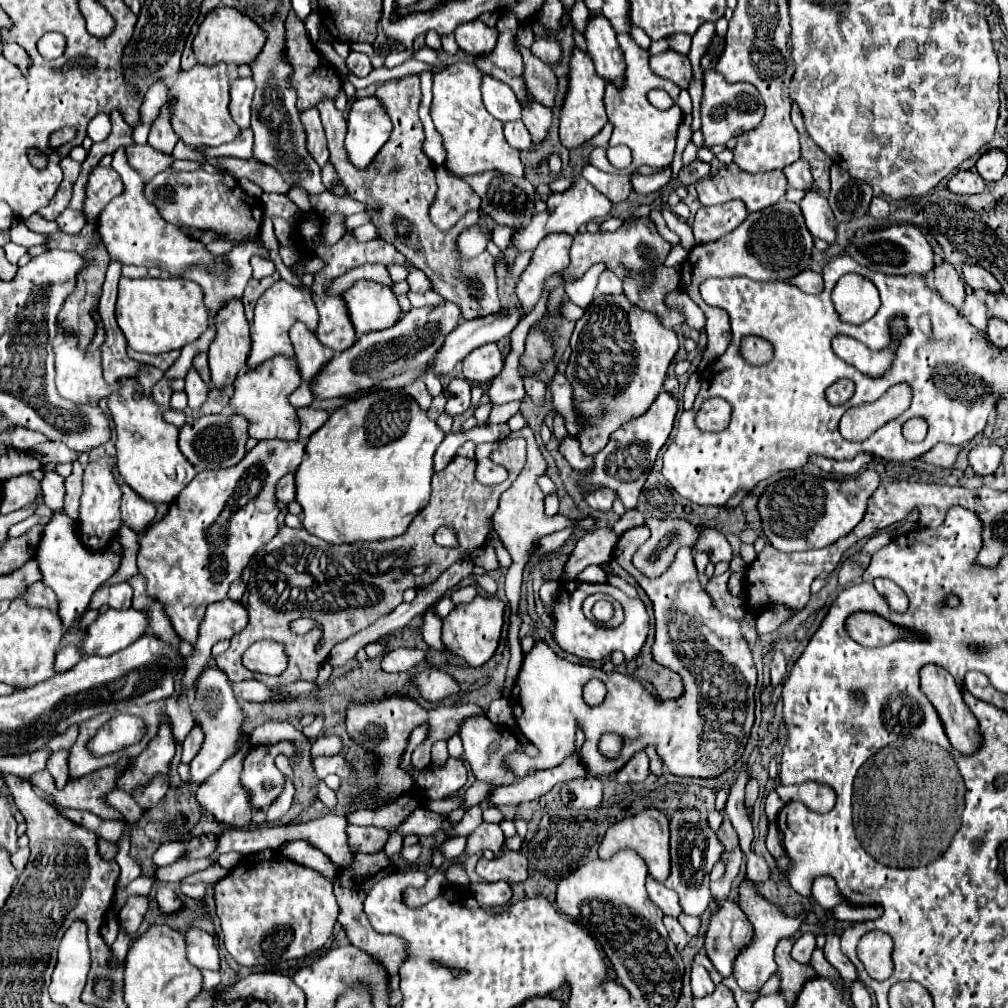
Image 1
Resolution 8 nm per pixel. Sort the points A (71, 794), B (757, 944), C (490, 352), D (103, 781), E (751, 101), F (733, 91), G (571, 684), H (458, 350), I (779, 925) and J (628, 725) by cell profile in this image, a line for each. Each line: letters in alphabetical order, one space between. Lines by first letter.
A D
B I
C
E F
G J
H

